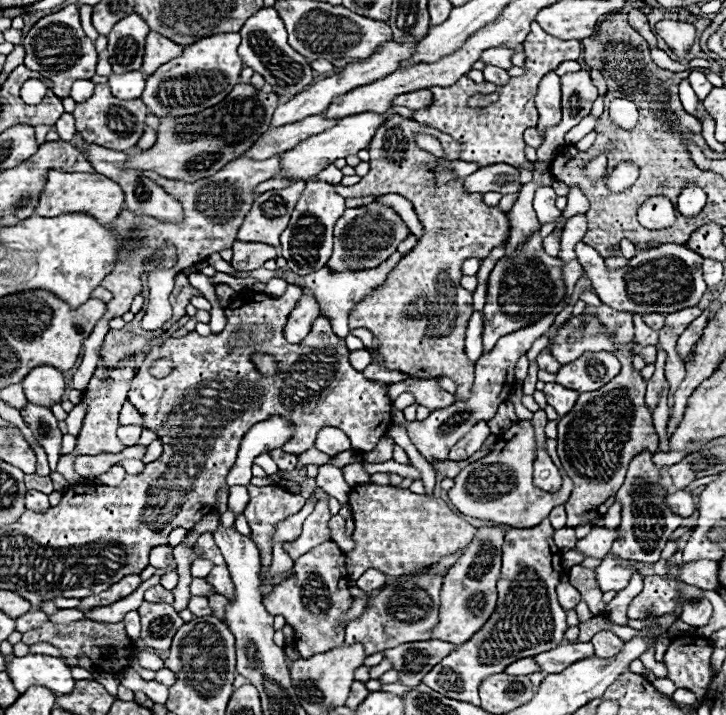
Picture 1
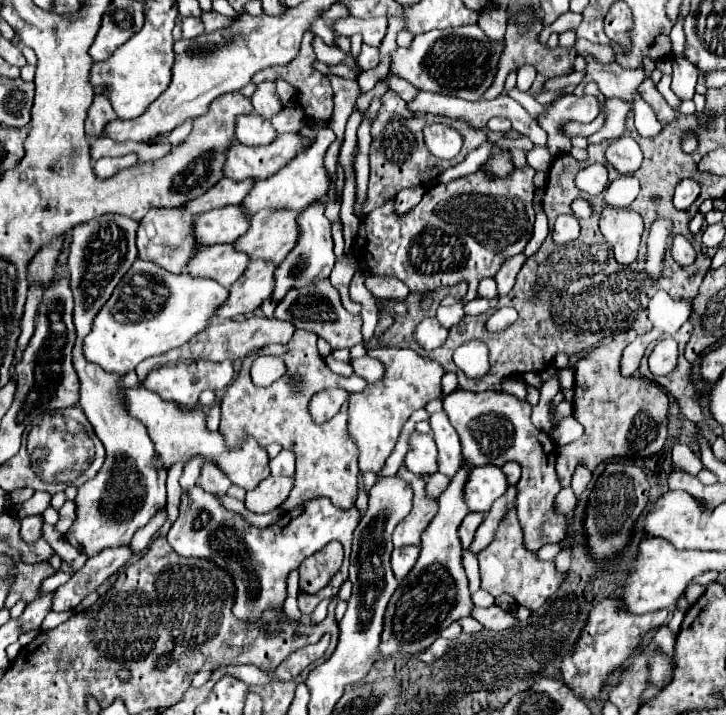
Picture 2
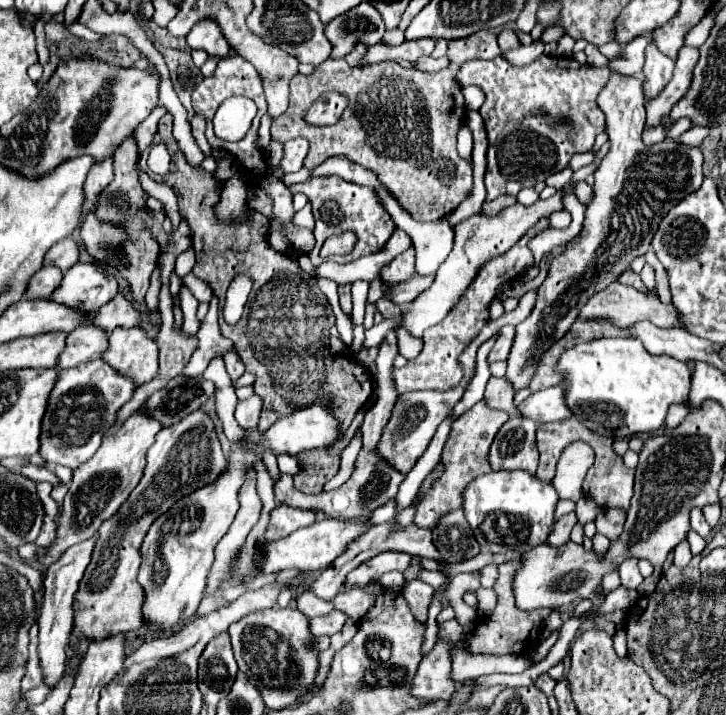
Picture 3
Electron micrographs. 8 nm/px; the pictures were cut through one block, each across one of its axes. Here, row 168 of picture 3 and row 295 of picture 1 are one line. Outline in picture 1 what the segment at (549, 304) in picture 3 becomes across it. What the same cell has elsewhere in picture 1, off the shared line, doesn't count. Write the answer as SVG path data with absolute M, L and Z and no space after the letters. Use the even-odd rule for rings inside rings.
M584 242L576 246L576 256L584 270L592 270L590 280L594 294L602 300L602 304L614 306L614 310L630 310L636 314L672 314L674 310L684 310L686 306L698 306L702 294L706 292L706 282L702 278L704 258L686 246L662 244L658 248L640 250L624 268L618 270L606 270L602 256ZM654 254L664 254L664 270L656 264Z

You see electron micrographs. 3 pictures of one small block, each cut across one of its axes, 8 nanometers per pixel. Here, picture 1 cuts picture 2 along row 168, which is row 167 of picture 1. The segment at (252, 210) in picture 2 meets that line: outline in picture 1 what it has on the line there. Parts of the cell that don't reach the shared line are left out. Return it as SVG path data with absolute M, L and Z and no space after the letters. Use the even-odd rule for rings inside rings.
M388 110L386 114L374 114L374 112L362 112L362 114L354 114L354 116L346 116L342 120L338 120L336 126L332 126L330 130L324 130L322 134L310 136L306 140L302 140L298 146L294 146L292 150L282 152L282 174L276 174L274 178L288 178L288 180L312 180L314 176L318 176L326 166L330 166L334 160L338 158L346 158L350 154L358 154L360 150L364 150L370 144L370 138L374 136L376 128L394 112Z

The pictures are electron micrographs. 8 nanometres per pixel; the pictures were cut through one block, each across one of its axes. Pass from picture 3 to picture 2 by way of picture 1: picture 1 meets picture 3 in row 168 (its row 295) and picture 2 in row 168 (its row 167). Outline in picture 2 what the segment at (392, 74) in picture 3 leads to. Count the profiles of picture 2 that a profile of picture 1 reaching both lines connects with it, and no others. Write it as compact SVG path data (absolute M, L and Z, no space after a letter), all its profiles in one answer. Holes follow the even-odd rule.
M388 92L382 98L382 108L378 112L376 122L372 124L372 148L370 148L370 184L368 184L368 202L362 210L362 216L372 212L374 208L382 206L384 202L394 200L394 196L412 186L424 186L430 180L434 180L442 170L448 166L454 166L462 162L472 150L480 148L486 142L486 132L469 127L463 120L453 120L445 117L445 125L458 130L464 136L464 146L462 152L456 160L436 160L430 152L424 152L424 142L422 142L422 128L424 128L424 114L414 114L410 108L402 102L394 106L394 96Z

